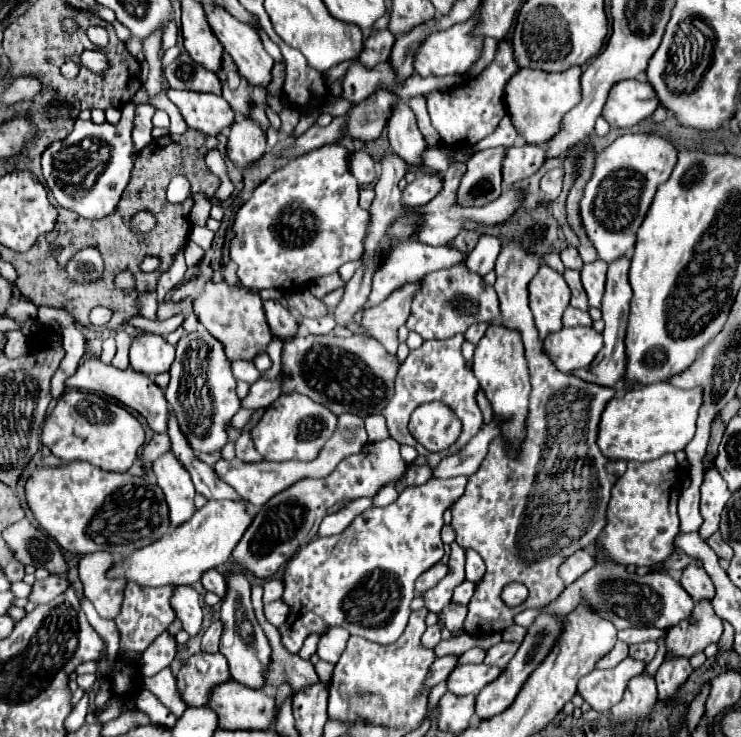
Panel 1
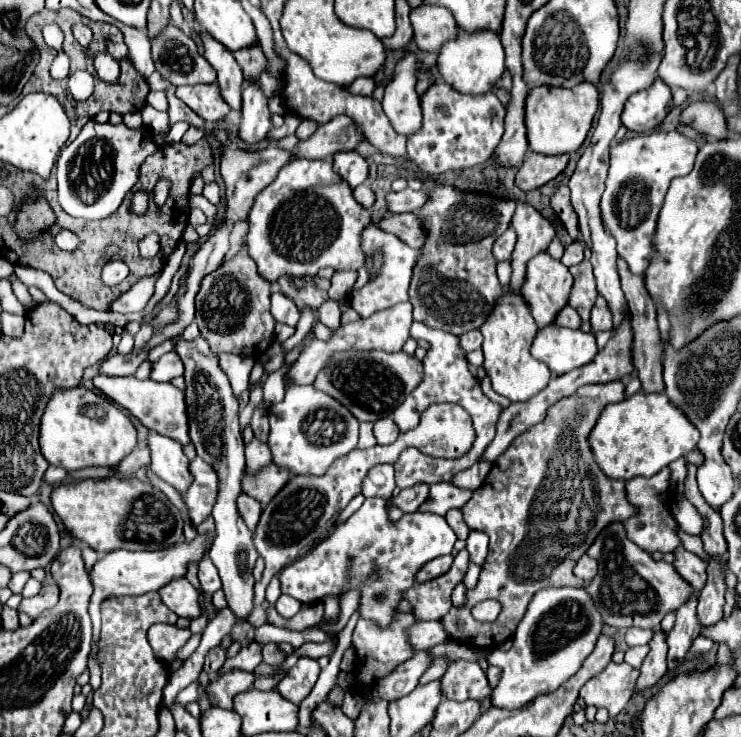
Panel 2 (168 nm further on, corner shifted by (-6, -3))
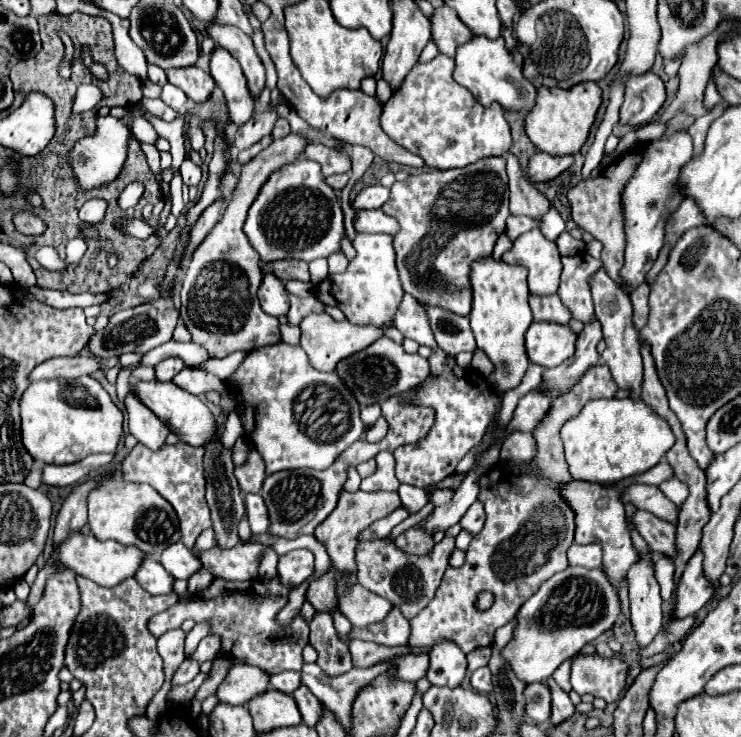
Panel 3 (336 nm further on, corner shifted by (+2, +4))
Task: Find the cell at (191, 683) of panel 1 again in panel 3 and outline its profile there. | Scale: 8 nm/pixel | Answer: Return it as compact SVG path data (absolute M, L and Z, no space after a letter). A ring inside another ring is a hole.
M232 665L232 671L218 687L218 699L230 705L246 705L270 689L270 673L252 665Z

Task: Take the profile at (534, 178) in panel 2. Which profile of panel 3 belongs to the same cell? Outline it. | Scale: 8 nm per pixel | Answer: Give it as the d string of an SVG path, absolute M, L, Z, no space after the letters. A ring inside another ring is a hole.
M536 153L530 159L530 167L528 167L528 177L536 183L544 183L544 181L552 181L556 179L560 173L564 173L566 169L570 169L574 165L574 157L566 155L566 157L554 157L548 153Z

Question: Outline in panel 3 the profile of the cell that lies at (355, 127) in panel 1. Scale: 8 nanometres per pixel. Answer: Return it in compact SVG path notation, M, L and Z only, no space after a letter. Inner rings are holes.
M290 133L284 139L272 141L258 157L242 165L240 179L232 189L232 197L224 209L220 223L208 233L208 237L192 253L192 261L186 269L186 277L180 291L182 297L180 317L186 329L190 331L192 341L204 347L206 353L214 359L222 359L234 351L254 351L260 347L276 345L282 339L278 319L266 315L260 309L256 297L256 291L262 281L260 257L256 255L254 247L248 243L248 237L244 235L242 227L250 205L254 203L256 195L260 193L268 177L276 169L296 161L302 155L306 143L308 141L302 135Z

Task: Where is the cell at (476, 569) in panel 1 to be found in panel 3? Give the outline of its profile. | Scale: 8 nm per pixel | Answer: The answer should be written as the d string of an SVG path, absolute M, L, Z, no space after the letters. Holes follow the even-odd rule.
M476 501L476 503L472 503L472 507L466 511L466 515L460 519L460 525L462 525L462 529L466 529L466 531L470 531L472 535L476 535L476 533L482 531L484 519L486 519L484 503L482 503L482 501Z

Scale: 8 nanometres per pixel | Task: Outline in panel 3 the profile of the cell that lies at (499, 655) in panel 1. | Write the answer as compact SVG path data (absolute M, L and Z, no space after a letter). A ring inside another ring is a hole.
M480 667L478 671L472 673L472 687L478 693L490 693L492 691L492 681L490 681L490 669L488 667Z

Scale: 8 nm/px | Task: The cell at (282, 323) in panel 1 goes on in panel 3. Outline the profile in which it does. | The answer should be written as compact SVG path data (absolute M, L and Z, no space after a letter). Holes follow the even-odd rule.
M266 273L262 277L262 285L258 289L258 299L262 305L262 311L280 317L288 313L288 291L284 287L284 281L280 281L276 275Z

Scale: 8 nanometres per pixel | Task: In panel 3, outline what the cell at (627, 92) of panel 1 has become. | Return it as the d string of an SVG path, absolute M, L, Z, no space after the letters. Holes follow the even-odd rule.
M646 71L626 83L626 97L620 107L620 123L640 127L654 119L666 101L666 89L658 75Z

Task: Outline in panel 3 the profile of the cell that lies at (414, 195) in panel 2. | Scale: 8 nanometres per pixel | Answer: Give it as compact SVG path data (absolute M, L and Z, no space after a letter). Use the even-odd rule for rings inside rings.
M370 185L364 187L358 197L352 201L352 209L360 211L360 209L380 209L386 199L390 197L390 189L382 187L382 185Z

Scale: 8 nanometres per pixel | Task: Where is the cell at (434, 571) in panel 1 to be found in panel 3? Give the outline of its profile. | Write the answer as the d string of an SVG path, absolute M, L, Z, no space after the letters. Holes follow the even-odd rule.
M414 525L414 527L406 529L404 533L400 533L396 537L396 547L400 547L406 553L412 553L412 555L424 555L424 553L432 551L434 539L432 539L432 535L428 531Z

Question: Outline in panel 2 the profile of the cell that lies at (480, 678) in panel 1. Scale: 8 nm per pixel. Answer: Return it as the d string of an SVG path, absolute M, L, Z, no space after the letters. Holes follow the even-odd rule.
M456 660L448 666L446 674L440 678L442 682L442 694L450 700L484 700L490 698L492 688L488 684L486 672L476 664L468 660Z

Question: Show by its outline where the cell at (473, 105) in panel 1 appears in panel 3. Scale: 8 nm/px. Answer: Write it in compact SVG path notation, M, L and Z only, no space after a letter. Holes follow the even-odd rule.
M438 54L428 63L418 63L402 85L384 103L380 127L398 145L420 155L432 169L454 169L484 157L506 155L512 145L510 125L500 107L482 107L472 93L452 77L454 59Z

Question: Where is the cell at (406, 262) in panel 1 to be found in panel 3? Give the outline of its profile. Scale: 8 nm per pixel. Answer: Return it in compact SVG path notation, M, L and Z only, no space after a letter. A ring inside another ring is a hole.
M356 235L354 239L356 257L350 261L348 269L340 275L340 281L326 277L316 287L316 297L327 306L337 306L350 323L356 325L384 325L392 319L400 295L404 295L396 271L396 255L392 251L390 235Z

